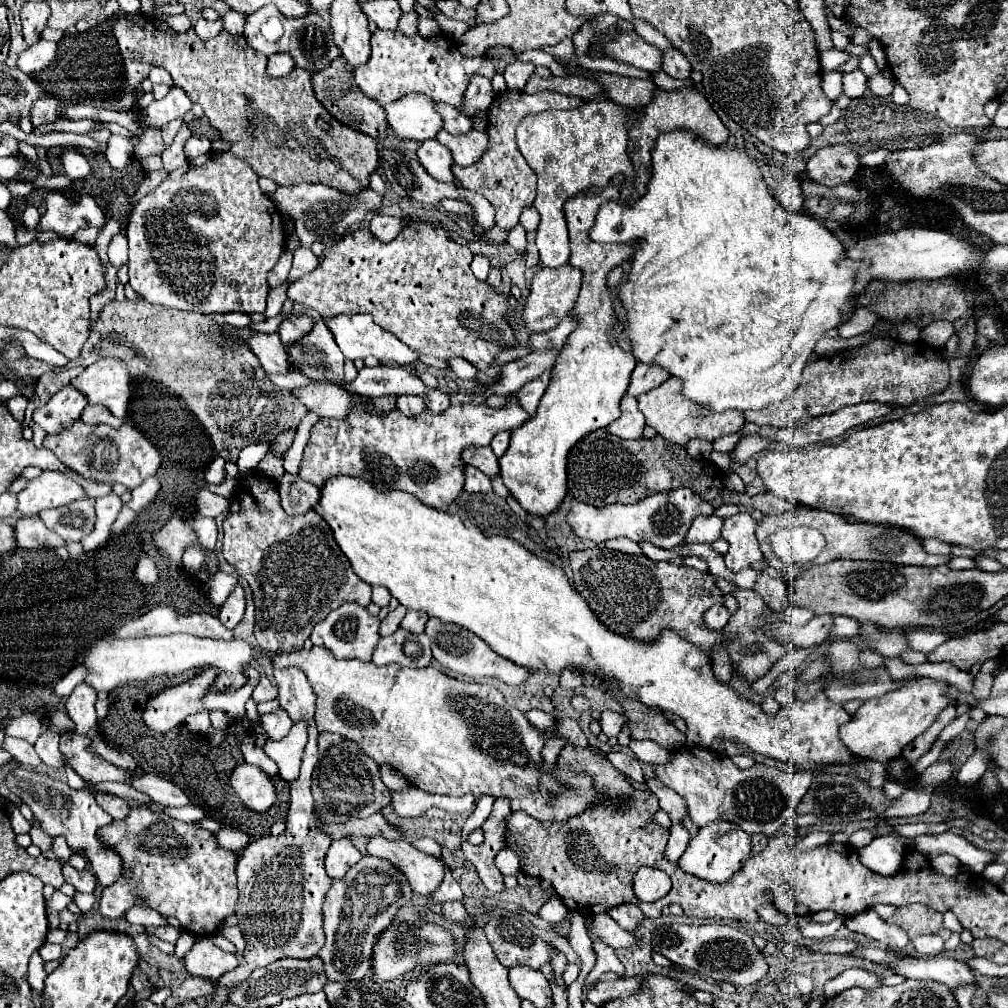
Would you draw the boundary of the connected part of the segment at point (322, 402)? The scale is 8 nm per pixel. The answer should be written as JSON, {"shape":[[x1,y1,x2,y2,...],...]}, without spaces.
{"shape":[[311,383,293,389,291,393,307,407,307,411,313,411,319,417,335,417,335,419,347,415,349,405,355,399,351,393,331,383]]}

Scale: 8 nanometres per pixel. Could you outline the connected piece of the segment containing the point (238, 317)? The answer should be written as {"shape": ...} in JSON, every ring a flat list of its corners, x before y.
{"shape":[[221,313,221,315,207,315,207,317,219,325,231,325,231,327,247,327,251,323,249,315,243,313]]}

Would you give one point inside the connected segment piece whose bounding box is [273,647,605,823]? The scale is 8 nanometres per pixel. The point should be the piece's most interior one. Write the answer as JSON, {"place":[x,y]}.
{"place":[445,736]}

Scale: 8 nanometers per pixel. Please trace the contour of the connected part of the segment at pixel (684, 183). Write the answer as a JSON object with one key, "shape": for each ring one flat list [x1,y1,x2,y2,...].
{"shape":[[675,129,671,133,663,133,657,137,657,143,651,151,651,165,653,165,653,171,647,183,647,193,633,205,605,201,599,207,595,223,589,231,589,237,595,243,617,243,617,245,629,245,633,249,631,259,629,259,631,269,625,281,619,285,619,295,617,295,617,301,623,313,615,317,607,335,623,351,629,351,635,357,635,361,659,365,671,377,681,379,683,381,681,395,703,409,717,411,717,413,729,411,729,409,749,411,749,409,763,409,769,403,777,403,791,397,801,381,803,367,813,357,813,347,817,339,823,337,829,329,837,329,843,323,845,313,855,311,855,305,849,299,849,293,855,285,857,269,865,263,845,259,845,247,821,223,817,223,815,219,803,213,793,213,785,209,779,201,775,201,773,193,769,191,761,175,759,165,743,149,729,147,729,145,709,145,705,139,697,137,697,133,693,133,691,129]]}

